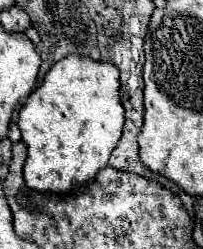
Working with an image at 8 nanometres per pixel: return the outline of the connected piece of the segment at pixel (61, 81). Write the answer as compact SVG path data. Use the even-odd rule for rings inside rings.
M63 57L19 111L17 127L27 145L25 181L35 191L67 193L91 181L107 165L125 125L119 95L119 69L89 57Z

